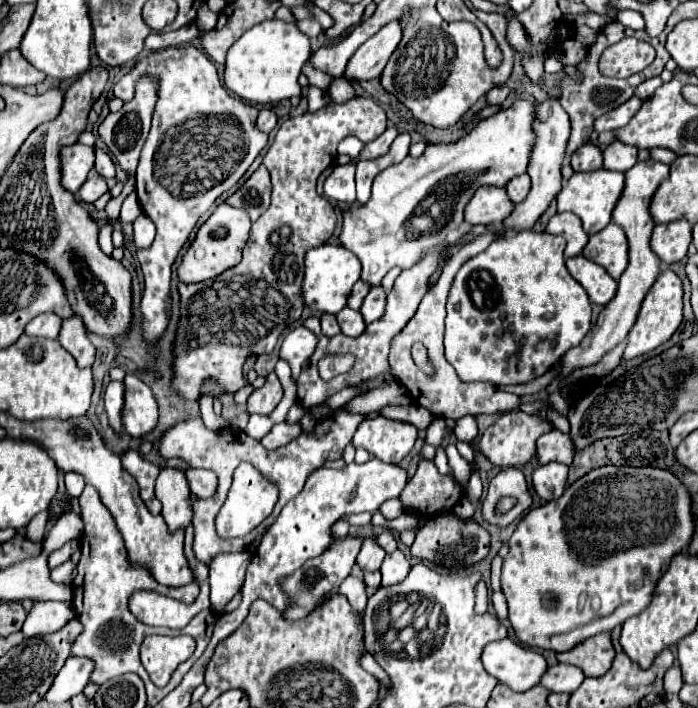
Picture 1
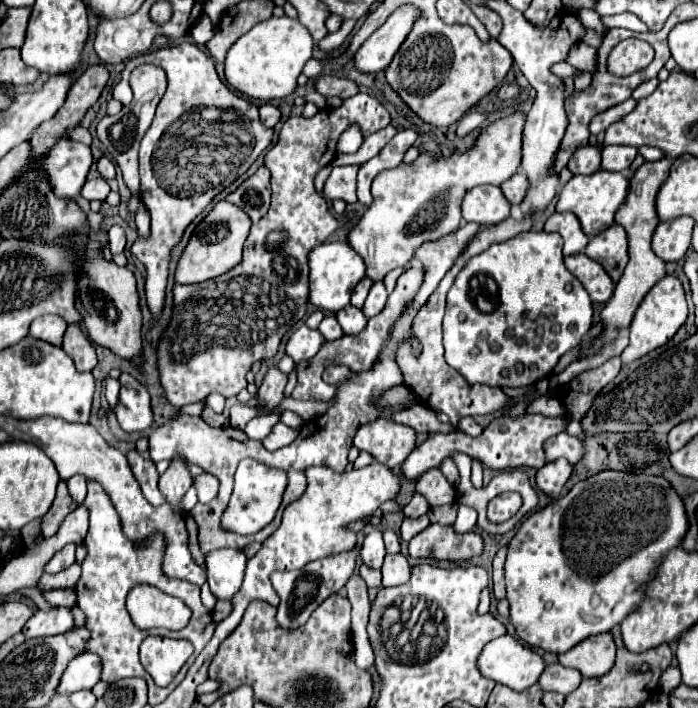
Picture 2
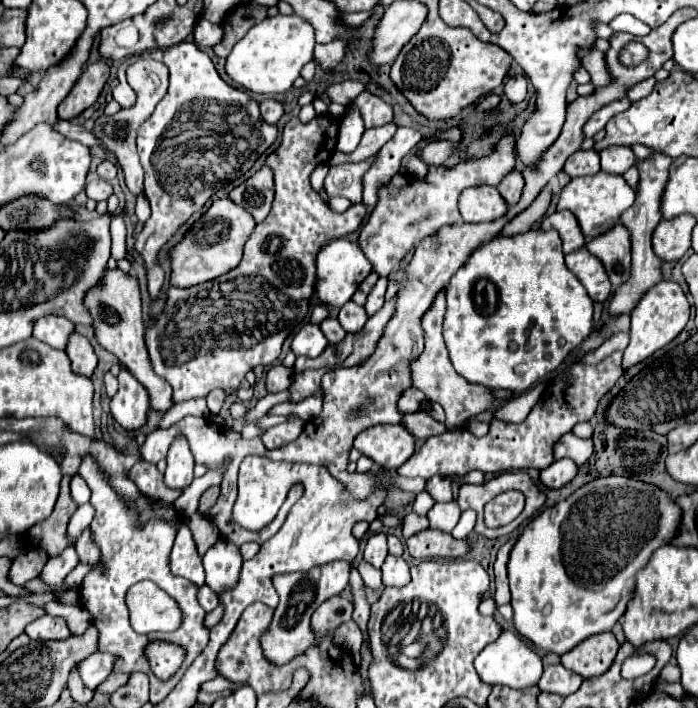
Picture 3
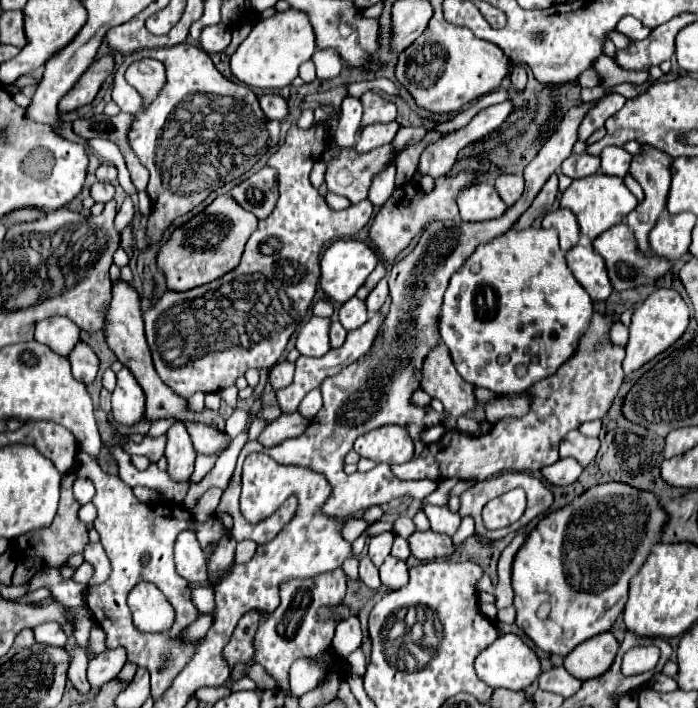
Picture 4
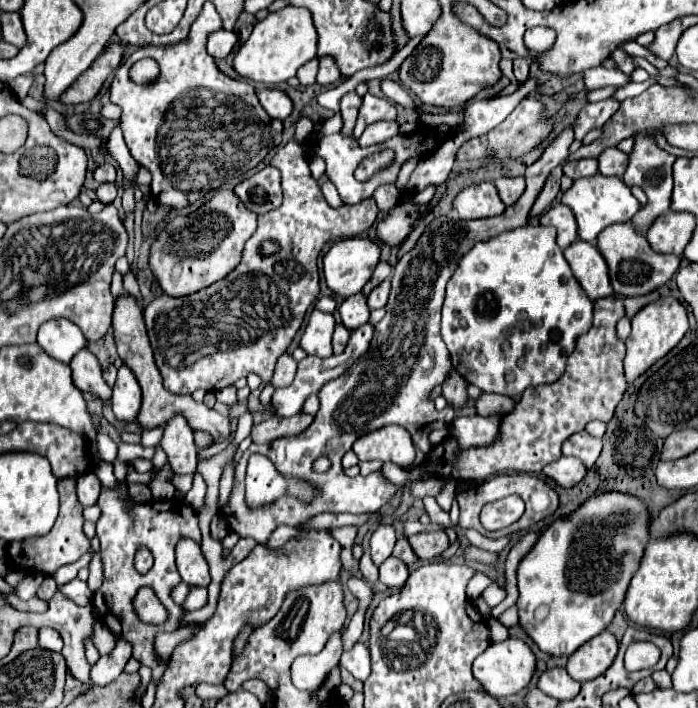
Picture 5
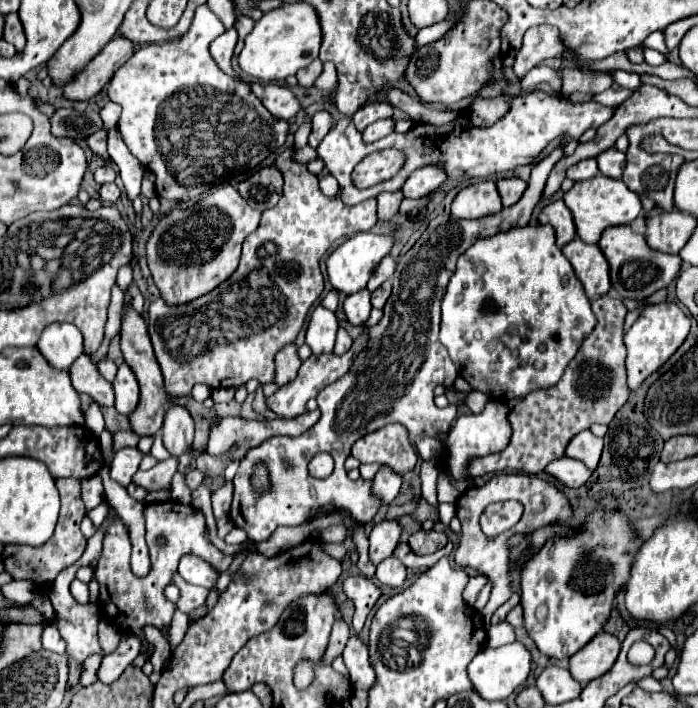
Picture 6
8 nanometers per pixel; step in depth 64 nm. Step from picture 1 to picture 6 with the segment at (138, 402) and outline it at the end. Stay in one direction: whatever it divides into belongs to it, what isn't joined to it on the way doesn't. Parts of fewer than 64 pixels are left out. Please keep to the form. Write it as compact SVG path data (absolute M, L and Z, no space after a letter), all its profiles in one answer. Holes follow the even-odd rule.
M126 364L118 366L118 372L116 372L112 386L116 392L116 410L124 416L130 416L130 412L134 412L134 408L138 404L140 392L138 392L136 376L132 374L132 370Z

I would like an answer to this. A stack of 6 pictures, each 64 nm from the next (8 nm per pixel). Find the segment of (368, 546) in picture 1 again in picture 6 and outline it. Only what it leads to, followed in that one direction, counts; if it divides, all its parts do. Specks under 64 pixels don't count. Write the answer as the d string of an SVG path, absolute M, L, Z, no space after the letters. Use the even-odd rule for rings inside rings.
M382 520L374 524L368 540L370 540L370 560L380 564L384 558L392 556L402 534L402 526L396 520Z

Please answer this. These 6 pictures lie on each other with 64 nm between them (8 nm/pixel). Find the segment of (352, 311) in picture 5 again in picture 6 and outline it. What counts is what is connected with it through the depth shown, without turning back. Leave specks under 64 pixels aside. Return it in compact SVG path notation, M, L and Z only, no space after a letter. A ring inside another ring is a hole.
M364 288L356 294L350 294L344 302L344 312L352 324L364 324L370 316L372 304L370 304L370 292Z

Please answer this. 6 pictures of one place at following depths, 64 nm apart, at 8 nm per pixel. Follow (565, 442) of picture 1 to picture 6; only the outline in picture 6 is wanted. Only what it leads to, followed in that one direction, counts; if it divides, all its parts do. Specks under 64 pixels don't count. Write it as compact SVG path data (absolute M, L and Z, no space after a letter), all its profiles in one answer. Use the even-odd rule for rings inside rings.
M590 430L576 434L566 448L566 456L584 462L590 470L598 466L600 454L602 454L602 438L596 438Z

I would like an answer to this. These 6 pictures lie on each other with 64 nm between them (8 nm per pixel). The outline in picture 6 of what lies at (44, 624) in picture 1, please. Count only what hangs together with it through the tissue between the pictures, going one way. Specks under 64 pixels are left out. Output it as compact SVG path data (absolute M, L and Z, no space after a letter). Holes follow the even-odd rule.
M48 626L48 628L44 630L42 646L44 646L44 650L56 652L56 654L64 654L64 650L66 650L66 642L62 640L60 632L58 632L56 628L52 628L52 626Z

